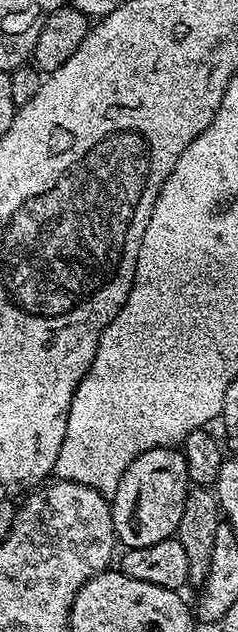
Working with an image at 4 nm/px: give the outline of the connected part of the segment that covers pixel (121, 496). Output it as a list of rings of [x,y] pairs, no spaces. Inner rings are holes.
[[[160,446],[151,452],[143,452],[143,456],[135,459],[131,468],[123,472],[123,480],[119,480],[119,488],[115,488],[111,496],[113,531],[117,533],[118,543],[134,550],[174,537],[190,489],[187,464],[180,449]]]

